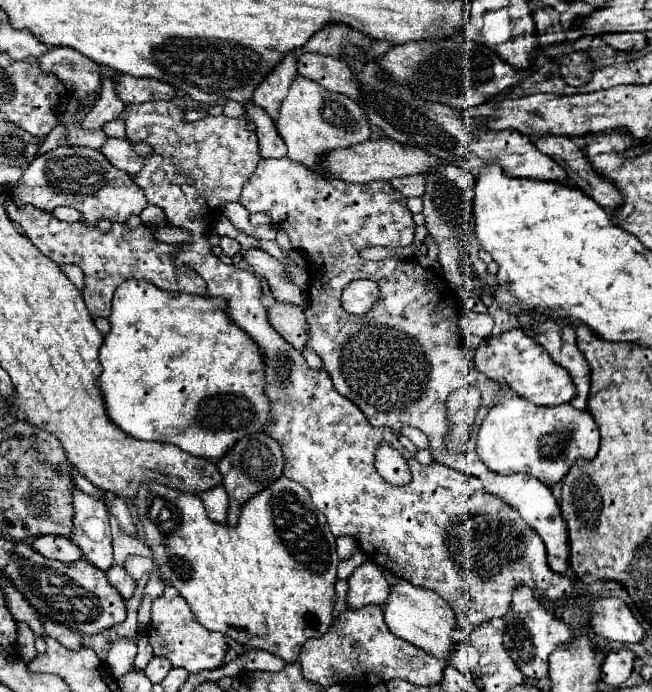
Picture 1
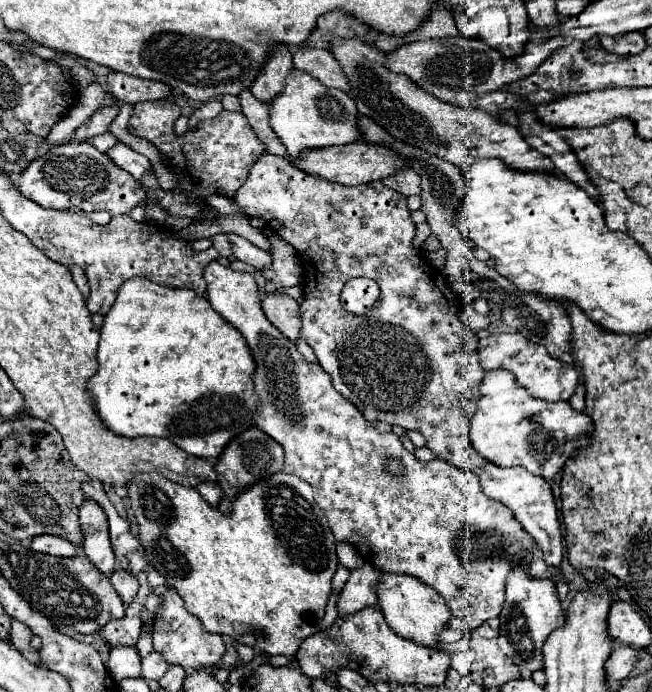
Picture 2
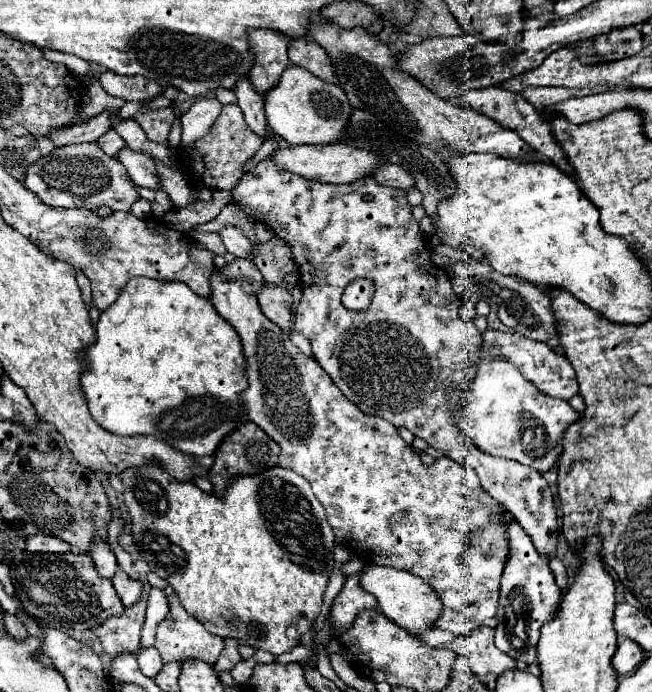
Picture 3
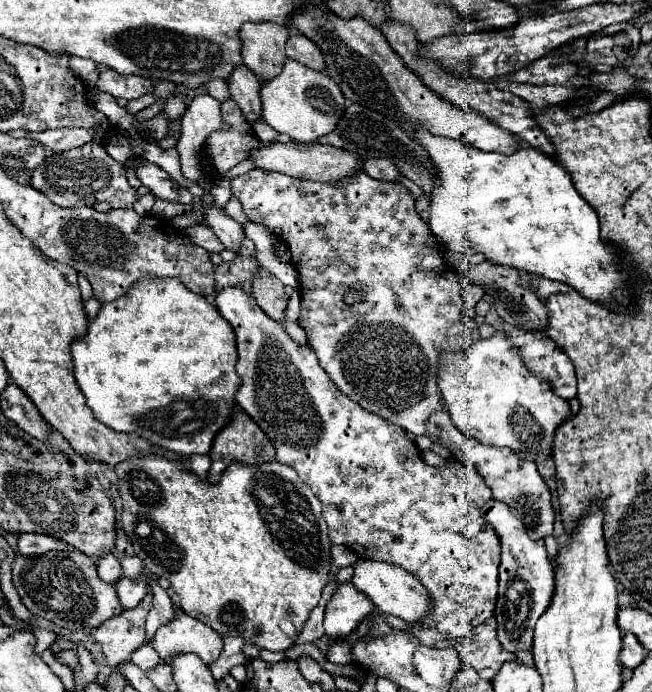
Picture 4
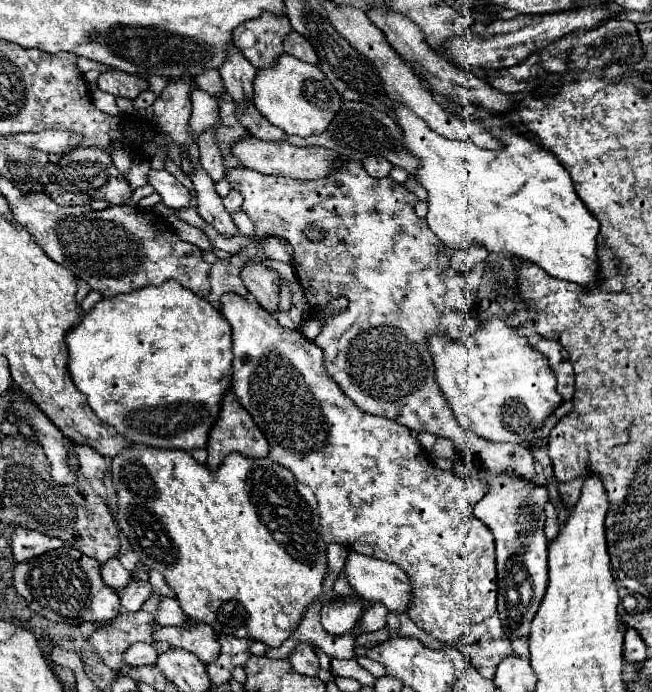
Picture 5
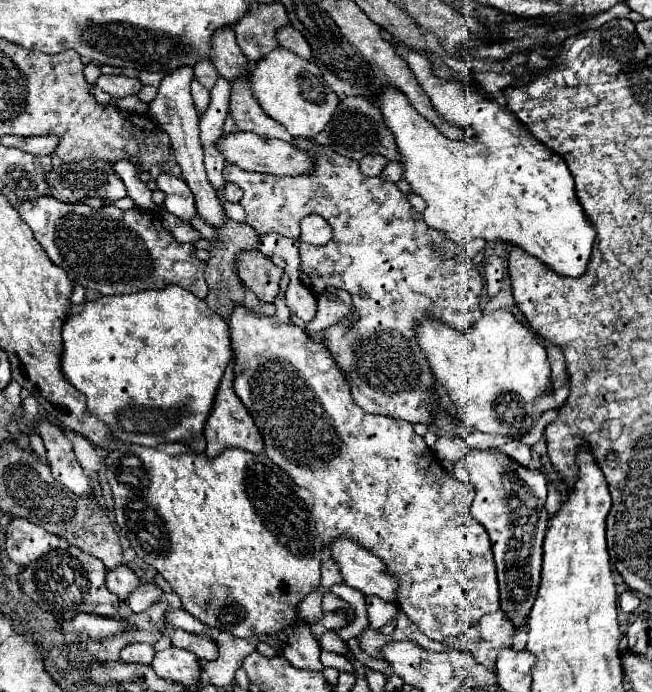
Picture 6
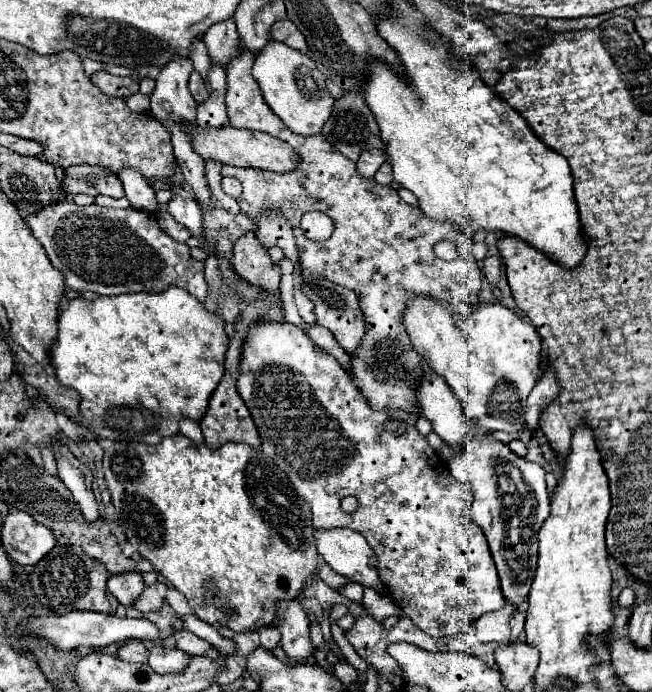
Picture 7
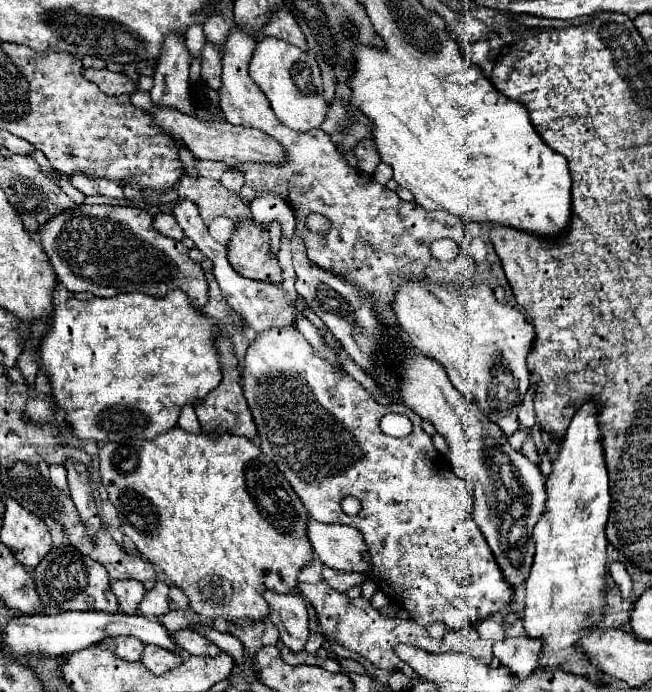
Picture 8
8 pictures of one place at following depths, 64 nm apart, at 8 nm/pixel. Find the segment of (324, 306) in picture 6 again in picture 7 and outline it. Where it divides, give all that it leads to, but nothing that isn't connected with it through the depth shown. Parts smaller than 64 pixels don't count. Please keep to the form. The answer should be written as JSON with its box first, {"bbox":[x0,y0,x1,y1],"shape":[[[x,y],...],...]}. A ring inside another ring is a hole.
{"bbox":[304,280,364,352],"shape":[[[320,280],[320,284],[304,282],[304,292],[316,306],[316,324],[328,328],[338,344],[346,352],[352,352],[364,332],[358,296],[342,286],[330,284],[328,280]]]}

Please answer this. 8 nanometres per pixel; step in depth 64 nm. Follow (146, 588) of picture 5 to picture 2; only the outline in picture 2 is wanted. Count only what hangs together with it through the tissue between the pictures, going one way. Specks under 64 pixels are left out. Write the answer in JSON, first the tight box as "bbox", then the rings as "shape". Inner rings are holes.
{"bbox":[110,568,138,604],"shape":[[[118,568],[118,570],[114,570],[114,572],[110,574],[110,582],[112,582],[112,586],[116,588],[116,592],[120,594],[122,602],[130,604],[130,602],[134,600],[136,592],[138,592],[138,580],[136,580],[136,576],[132,576],[132,574],[128,574],[126,570]]]}

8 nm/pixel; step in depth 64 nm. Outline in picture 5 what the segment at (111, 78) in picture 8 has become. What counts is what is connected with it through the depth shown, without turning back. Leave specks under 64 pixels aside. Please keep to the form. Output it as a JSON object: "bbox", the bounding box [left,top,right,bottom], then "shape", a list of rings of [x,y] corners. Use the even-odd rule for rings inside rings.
{"bbox":[98,70,148,100],"shape":[[[108,70],[108,72],[100,74],[98,88],[102,92],[110,92],[114,96],[124,96],[124,98],[134,100],[140,92],[148,90],[148,82],[140,76],[124,74],[124,72],[118,72],[118,70]]]}

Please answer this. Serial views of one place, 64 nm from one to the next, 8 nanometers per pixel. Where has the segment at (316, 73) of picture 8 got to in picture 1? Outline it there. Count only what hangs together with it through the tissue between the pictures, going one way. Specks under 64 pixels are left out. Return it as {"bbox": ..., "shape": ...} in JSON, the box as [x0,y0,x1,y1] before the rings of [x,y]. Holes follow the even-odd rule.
{"bbox":[276,76,372,176],"shape":[[[296,76],[294,84],[290,86],[290,92],[282,102],[280,116],[276,120],[276,130],[288,146],[288,158],[322,176],[326,176],[322,172],[322,158],[328,152],[350,148],[354,144],[366,142],[372,136],[372,126],[358,102],[344,94],[324,90],[320,84],[314,84],[304,76]]]}

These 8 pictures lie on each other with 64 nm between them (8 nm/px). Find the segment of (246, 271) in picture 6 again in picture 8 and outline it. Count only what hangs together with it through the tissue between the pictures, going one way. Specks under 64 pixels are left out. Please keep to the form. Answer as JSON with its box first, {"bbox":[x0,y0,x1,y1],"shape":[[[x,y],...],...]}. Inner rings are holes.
{"bbox":[228,220,282,284],"shape":[[[254,220],[234,228],[228,244],[228,262],[244,278],[272,284],[282,282],[280,264],[270,254],[270,234]]]}

